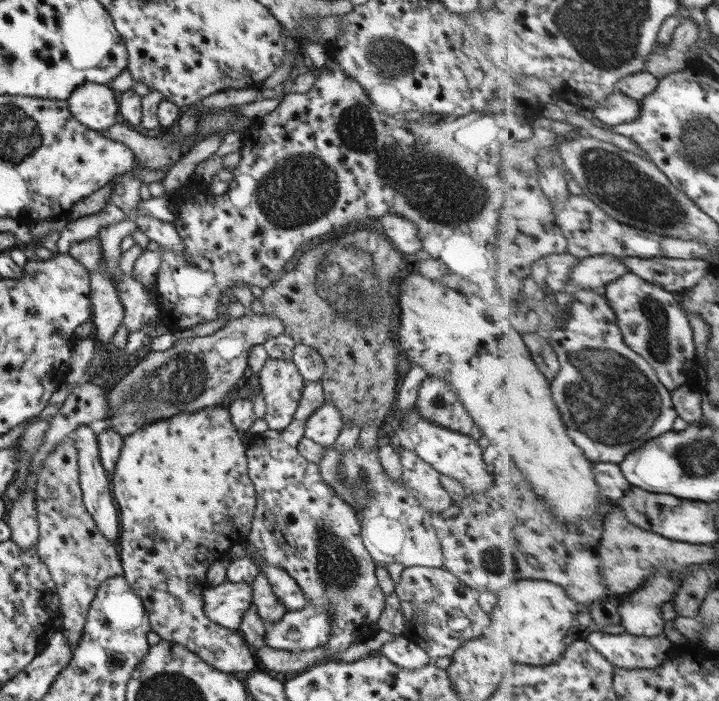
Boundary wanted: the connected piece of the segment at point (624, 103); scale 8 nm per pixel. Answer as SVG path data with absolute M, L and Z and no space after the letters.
M616 92L608 100L600 102L593 111L597 115L598 124L617 126L633 122L640 115L641 109L641 101Z

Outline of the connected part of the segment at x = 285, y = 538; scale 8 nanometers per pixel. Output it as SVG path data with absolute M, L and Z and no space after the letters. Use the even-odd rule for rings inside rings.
M317 381L305 383L298 406L292 416L291 422L287 424L287 427L281 429L280 431L271 431L267 429L265 432L261 432L261 434L253 436L253 439L246 444L247 448L245 448L244 452L246 454L246 471L249 480L252 482L256 500L254 512L251 516L250 531L246 536L246 543L250 544L252 548L256 550L256 553L262 558L262 560L266 563L272 564L273 566L282 568L298 584L298 587L302 590L307 606L330 606L328 610L330 610L330 622L332 622L330 624L331 634L328 636L329 640L327 640L325 644L321 644L321 647L323 647L323 649L327 649L329 653L341 653L351 646L351 644L354 644L362 638L368 638L378 630L377 621L378 616L385 607L385 595L377 585L377 579L375 579L375 573L373 573L375 570L375 562L368 555L368 552L363 546L360 537L360 525L359 522L357 522L355 512L351 510L351 506L349 506L349 504L343 502L343 500L337 496L337 493L331 487L328 487L326 482L323 482L319 467L315 463L309 462L303 458L297 452L297 444L304 434L305 421L323 404L323 390L321 385L319 385Z

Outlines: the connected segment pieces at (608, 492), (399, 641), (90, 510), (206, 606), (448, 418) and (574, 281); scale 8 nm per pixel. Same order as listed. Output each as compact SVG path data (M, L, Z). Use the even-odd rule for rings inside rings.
M603 462L594 466L595 478L599 480L600 492L607 496L614 506L625 499L628 490L632 487L630 480L622 471L620 464Z
M405 634L394 636L391 642L381 646L381 654L386 656L399 668L406 668L407 670L421 668L424 664L432 661L431 658Z
M81 425L75 428L75 440L73 447L76 451L76 465L78 470L78 483L81 491L82 504L85 506L89 517L92 518L97 530L114 545L117 545L118 534L120 532L118 510L114 504L112 494L110 493L110 481L101 466L98 445L94 432L91 432L90 426Z
M225 581L202 590L203 614L215 624L237 630L242 614L251 603L251 587L247 582Z
M426 376L417 387L414 406L417 407L417 413L425 420L482 441L482 434L478 431L473 419L457 401L451 386L443 382L441 378Z
M607 254L580 259L572 268L566 291L579 288L602 291L610 282L630 272L622 260L623 257Z

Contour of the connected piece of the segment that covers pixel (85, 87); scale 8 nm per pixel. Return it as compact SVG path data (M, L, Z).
M84 82L66 99L69 112L87 128L103 131L115 124L117 95L107 84Z

